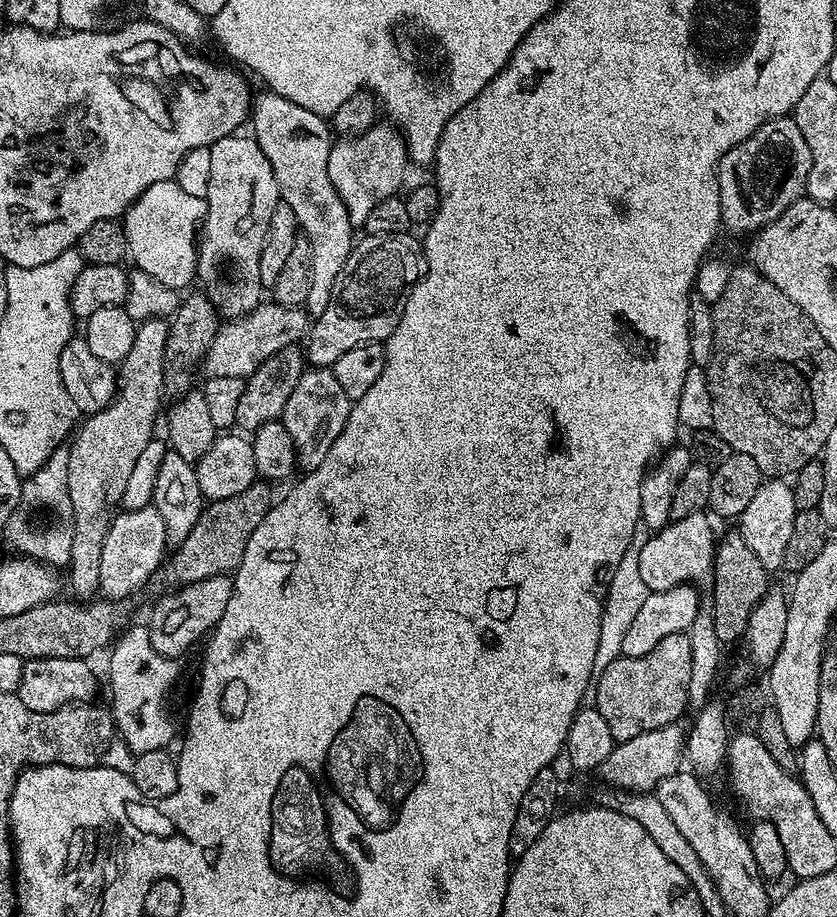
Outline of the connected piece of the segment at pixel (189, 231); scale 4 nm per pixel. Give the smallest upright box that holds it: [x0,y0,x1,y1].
[122,179,208,290]

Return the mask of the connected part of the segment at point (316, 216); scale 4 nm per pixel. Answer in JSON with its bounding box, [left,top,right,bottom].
[250,90,354,318]

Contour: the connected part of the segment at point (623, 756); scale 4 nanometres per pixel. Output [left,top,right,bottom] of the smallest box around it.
[598,723,686,793]

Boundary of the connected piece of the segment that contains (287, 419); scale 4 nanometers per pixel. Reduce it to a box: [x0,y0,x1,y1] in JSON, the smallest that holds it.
[282,367,353,472]

